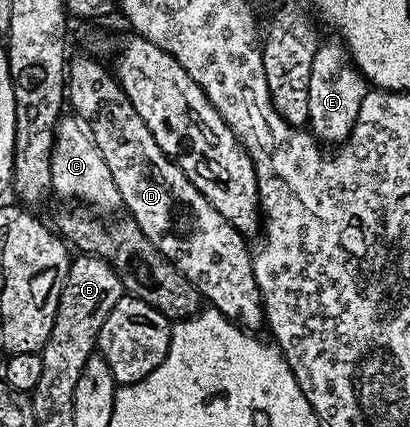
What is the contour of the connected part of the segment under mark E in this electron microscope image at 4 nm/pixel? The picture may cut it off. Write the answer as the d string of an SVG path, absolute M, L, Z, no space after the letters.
M339 41L335 43L320 42L317 53L313 57L313 65L309 73L309 113L307 123L309 131L316 140L324 144L342 144L351 136L359 110L367 96L369 84L353 66L347 49Z

